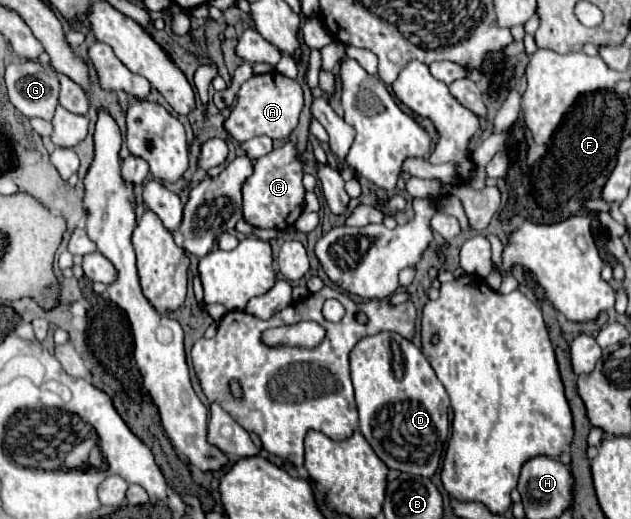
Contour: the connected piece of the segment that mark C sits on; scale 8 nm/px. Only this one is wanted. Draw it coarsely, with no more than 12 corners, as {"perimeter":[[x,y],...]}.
{"perimeter":[[293,143],[253,163],[243,219],[291,227],[303,211],[303,165]]}

